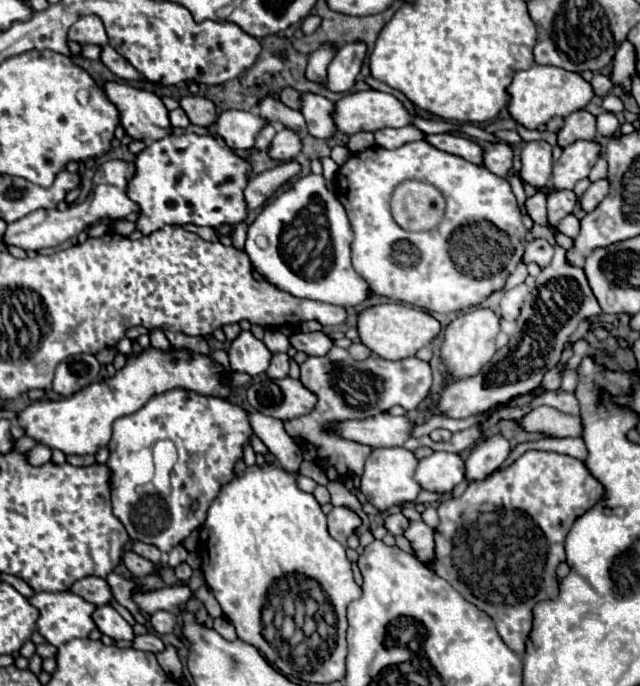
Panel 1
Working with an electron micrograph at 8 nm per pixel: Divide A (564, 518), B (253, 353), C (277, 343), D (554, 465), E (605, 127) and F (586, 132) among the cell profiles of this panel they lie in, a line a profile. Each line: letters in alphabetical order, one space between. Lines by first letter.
A D
B
C
E
F

